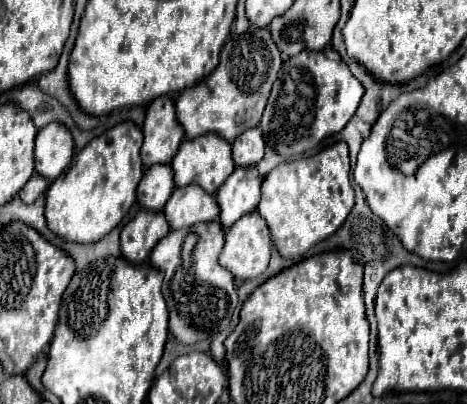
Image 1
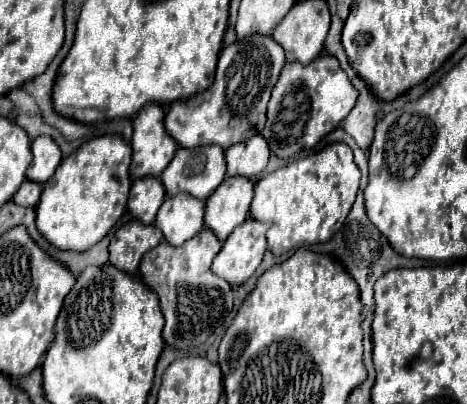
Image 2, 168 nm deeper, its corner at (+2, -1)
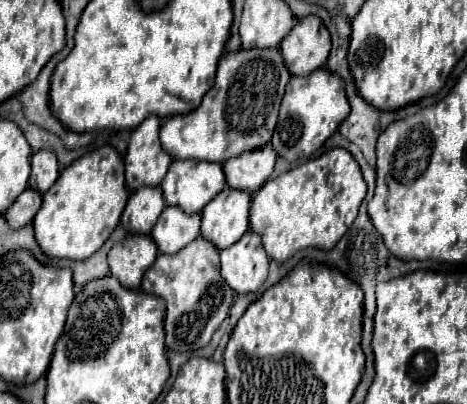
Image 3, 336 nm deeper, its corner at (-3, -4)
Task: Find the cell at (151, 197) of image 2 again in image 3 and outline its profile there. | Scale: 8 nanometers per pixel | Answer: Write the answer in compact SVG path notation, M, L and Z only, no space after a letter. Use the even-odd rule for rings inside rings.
M157 185L141 187L131 193L121 217L121 225L131 233L149 235L163 209L165 209L165 199L161 187Z

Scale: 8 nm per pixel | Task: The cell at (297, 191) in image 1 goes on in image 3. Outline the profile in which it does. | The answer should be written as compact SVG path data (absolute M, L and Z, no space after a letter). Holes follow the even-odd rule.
M331 149L317 159L269 179L253 195L251 231L263 235L267 255L279 263L305 247L329 251L351 227L365 193L367 185L353 155L347 149Z

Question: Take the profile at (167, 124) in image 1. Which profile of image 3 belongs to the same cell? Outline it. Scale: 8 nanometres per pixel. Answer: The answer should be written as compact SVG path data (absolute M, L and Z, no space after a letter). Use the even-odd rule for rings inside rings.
M147 117L129 139L125 155L125 179L131 191L145 185L159 185L173 161L159 141L159 117Z

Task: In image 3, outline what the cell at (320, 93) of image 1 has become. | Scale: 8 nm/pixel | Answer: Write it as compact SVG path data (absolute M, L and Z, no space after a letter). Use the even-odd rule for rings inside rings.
M321 67L305 77L291 77L279 109L279 121L271 141L273 149L277 149L277 155L287 161L307 159L337 131L349 113L351 107L347 101L345 83L331 69Z

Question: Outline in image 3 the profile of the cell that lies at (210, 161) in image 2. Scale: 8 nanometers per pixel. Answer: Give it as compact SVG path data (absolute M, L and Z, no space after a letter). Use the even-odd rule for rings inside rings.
M177 161L169 167L161 189L167 205L179 205L185 213L201 213L203 207L225 187L221 163Z

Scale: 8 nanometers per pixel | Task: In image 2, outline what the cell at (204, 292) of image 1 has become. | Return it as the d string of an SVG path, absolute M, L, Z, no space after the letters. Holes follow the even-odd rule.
M204 228L200 230L200 234L192 236L178 248L160 242L160 246L144 254L140 262L144 284L158 294L162 314L166 318L166 326L162 332L164 342L172 348L182 350L204 344L208 336L214 332L214 328L222 324L224 318L232 312L230 284L210 270L210 264L214 256L220 252L220 246L222 242L214 236L214 232Z

